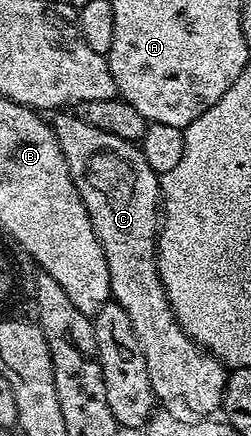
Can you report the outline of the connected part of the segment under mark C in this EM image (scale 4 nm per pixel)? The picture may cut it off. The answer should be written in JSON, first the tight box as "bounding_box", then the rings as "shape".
{"bounding_box":[53,114,228,417],"shape":[[[56,114],[53,128],[55,138],[59,140],[61,153],[67,162],[73,185],[89,213],[101,249],[105,253],[105,261],[109,265],[111,299],[119,303],[121,309],[125,309],[125,313],[129,313],[133,333],[137,333],[137,341],[145,357],[145,369],[149,369],[149,381],[153,393],[160,400],[180,399],[189,410],[196,411],[196,416],[199,417],[207,417],[215,413],[211,411],[218,412],[223,405],[223,391],[227,388],[228,368],[217,356],[210,355],[208,351],[196,345],[181,329],[181,325],[175,320],[175,315],[171,311],[167,291],[161,285],[159,270],[155,264],[161,226],[160,176],[156,175],[153,169],[149,169],[149,161],[145,161],[145,153],[136,144],[125,141],[121,137],[113,137],[113,133],[93,129],[93,125],[79,118],[78,114]]]}

